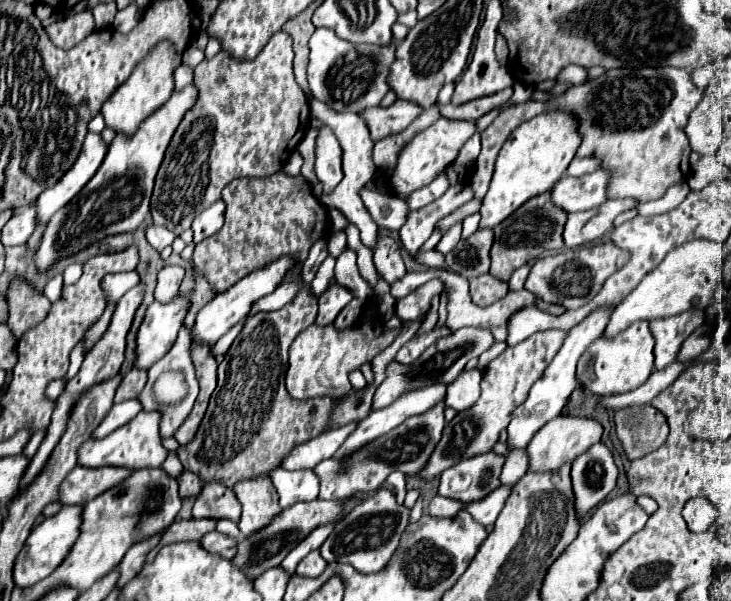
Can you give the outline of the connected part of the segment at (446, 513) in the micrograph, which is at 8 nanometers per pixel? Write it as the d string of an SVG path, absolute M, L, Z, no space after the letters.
M435 496L431 500L431 504L427 506L427 512L431 516L441 516L441 518L453 518L455 514L459 514L459 510L463 508L463 502L447 498L447 496Z

